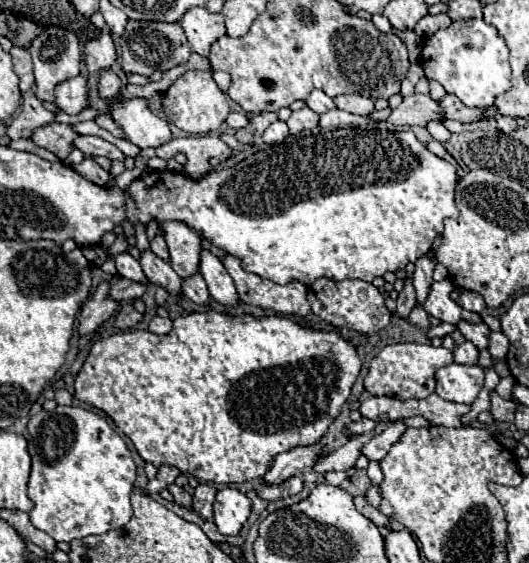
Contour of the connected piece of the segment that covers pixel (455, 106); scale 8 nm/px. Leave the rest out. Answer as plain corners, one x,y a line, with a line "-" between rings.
446,93
446,97
440,101
440,107
442,107
446,119
454,119
454,121
460,121
460,123
476,123
476,121
490,119
490,117
484,115
486,109
482,109
482,107
466,107
452,93

